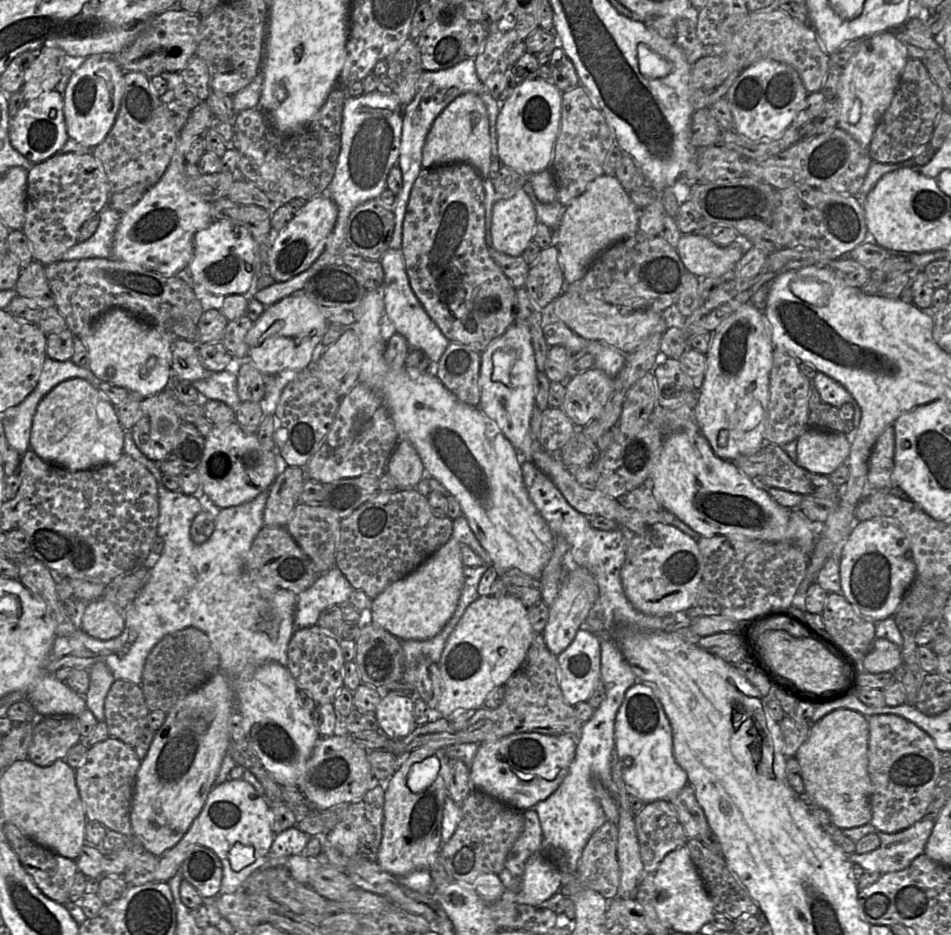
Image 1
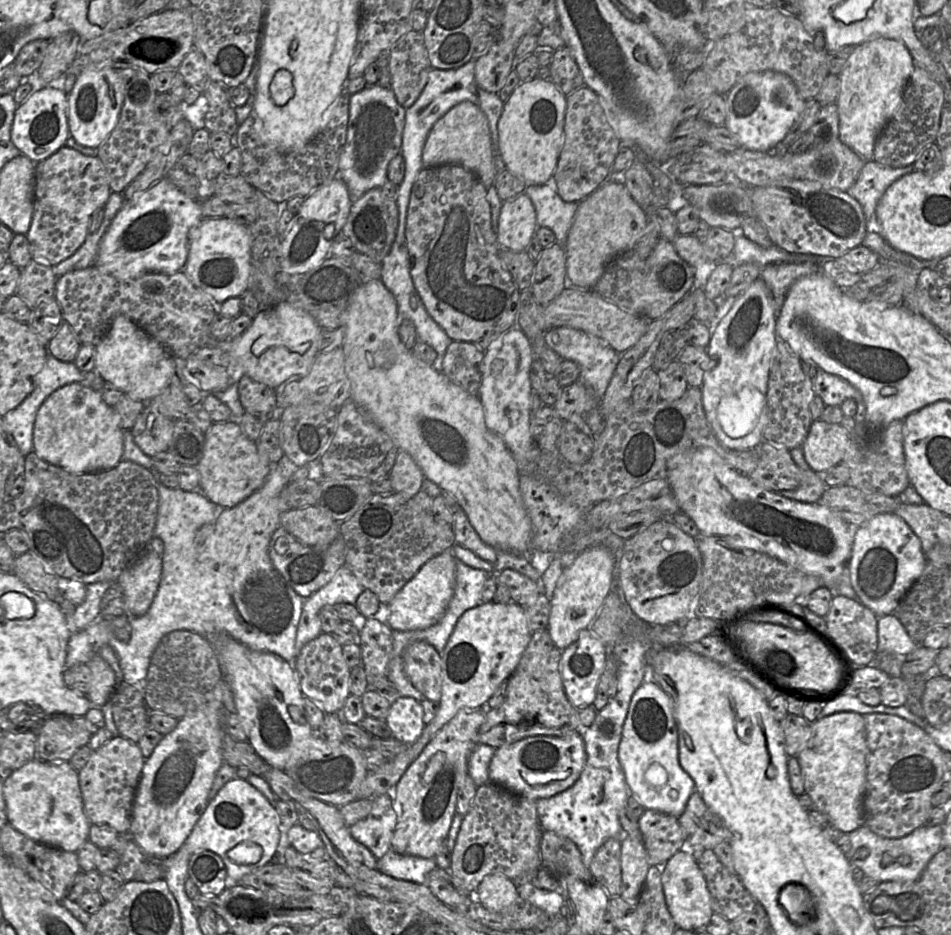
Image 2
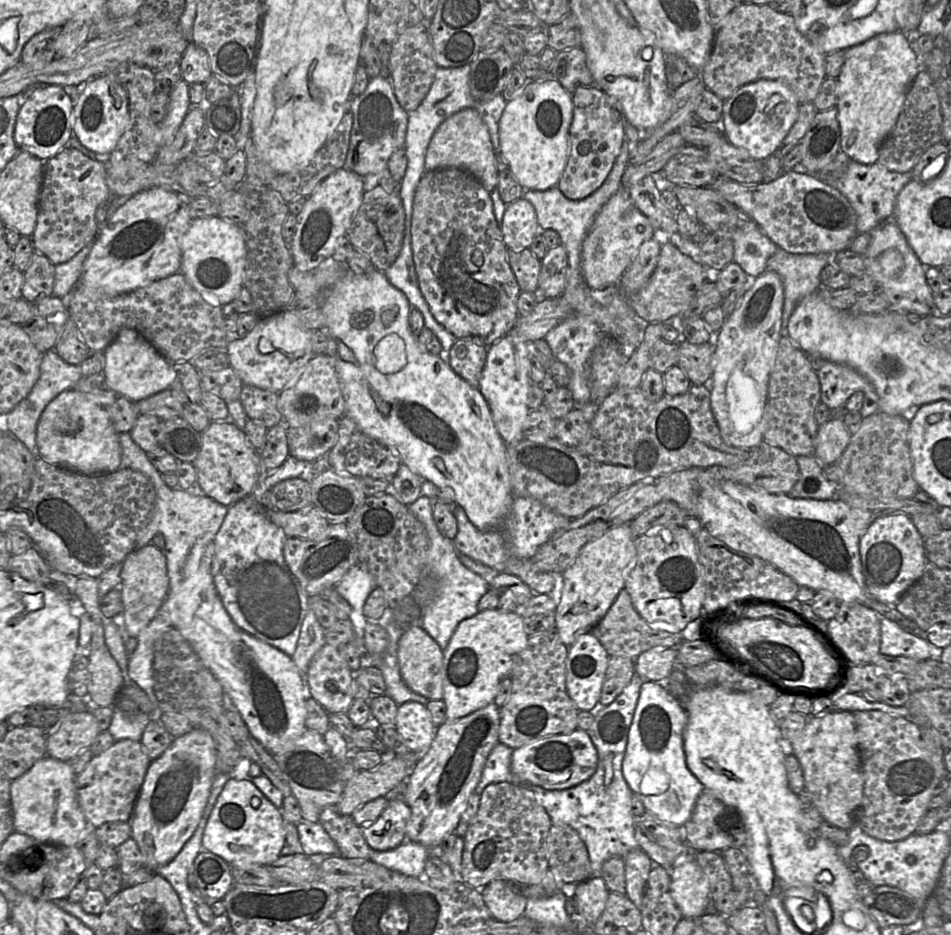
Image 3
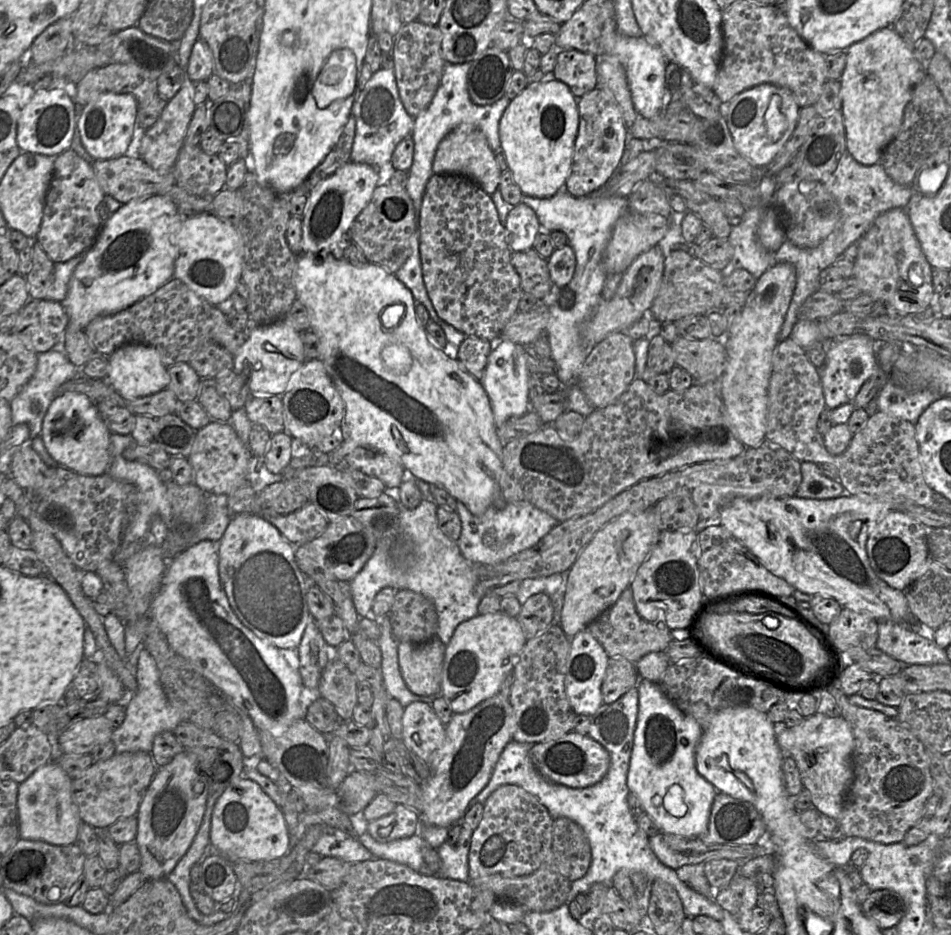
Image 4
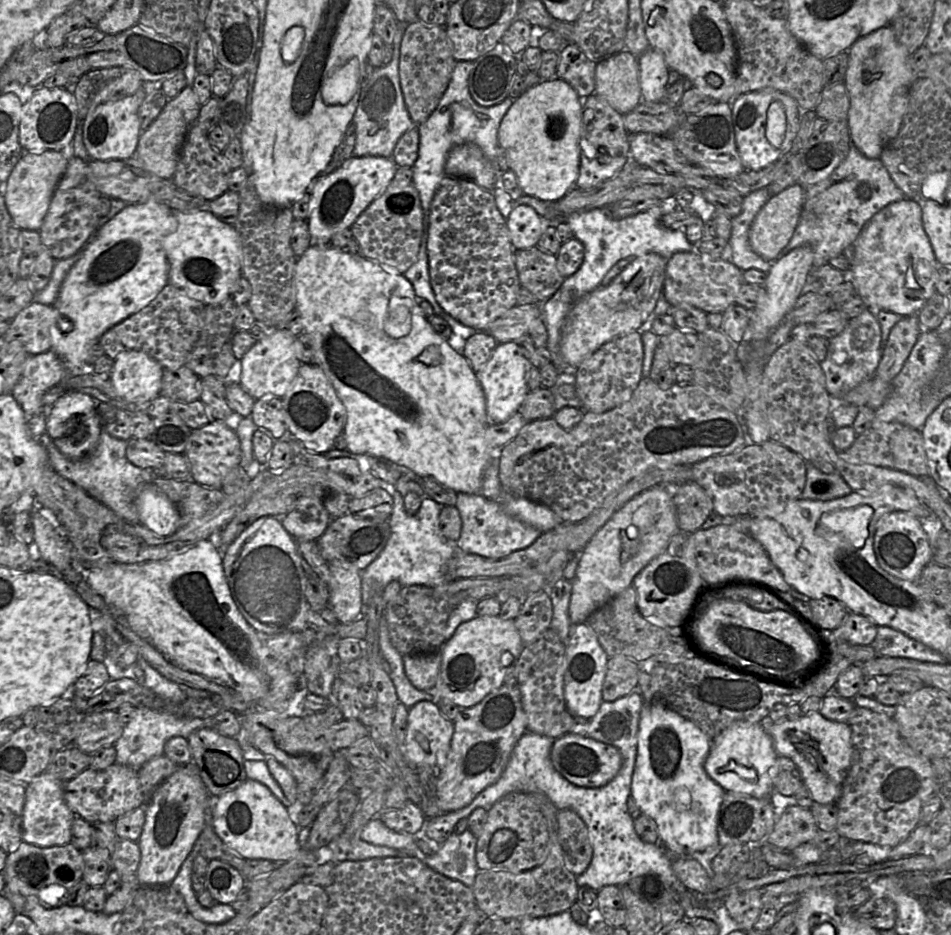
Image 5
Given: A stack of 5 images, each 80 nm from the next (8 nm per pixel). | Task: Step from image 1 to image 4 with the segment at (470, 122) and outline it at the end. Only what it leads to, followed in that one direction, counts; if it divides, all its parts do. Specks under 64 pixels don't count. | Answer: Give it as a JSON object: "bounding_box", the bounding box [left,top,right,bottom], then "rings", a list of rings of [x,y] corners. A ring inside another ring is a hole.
{"bounding_box":[432,124,500,196],"rings":[[[461,124],[449,132],[439,143],[432,166],[435,174],[455,174],[473,180],[491,196],[499,189],[500,171],[485,135],[474,125]]]}

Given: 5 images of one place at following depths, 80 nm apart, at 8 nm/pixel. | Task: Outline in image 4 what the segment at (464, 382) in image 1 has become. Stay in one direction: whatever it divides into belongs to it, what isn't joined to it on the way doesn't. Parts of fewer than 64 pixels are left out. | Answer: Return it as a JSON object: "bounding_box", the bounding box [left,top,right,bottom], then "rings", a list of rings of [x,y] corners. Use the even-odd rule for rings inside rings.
{"bounding_box":[456,337,494,381],"rings":[[[467,337],[459,346],[456,359],[467,373],[480,381],[493,346],[494,343],[488,340]]]}

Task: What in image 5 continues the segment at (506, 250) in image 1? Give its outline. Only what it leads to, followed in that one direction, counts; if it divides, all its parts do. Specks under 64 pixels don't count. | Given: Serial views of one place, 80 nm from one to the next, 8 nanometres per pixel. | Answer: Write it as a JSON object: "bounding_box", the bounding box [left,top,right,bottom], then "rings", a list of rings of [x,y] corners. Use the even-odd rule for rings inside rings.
{"bounding_box":[506,205,545,250],"rings":[[[527,205],[514,206],[506,224],[515,250],[536,246],[545,227],[544,220]]]}

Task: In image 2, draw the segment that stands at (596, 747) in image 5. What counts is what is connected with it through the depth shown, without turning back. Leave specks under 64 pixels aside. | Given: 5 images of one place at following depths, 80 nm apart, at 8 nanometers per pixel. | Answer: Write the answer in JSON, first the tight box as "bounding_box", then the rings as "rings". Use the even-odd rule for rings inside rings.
{"bounding_box":[489,731,586,800],"rings":[[[581,731],[565,736],[531,736],[495,749],[489,764],[489,783],[497,784],[531,800],[549,798],[569,787],[580,777],[586,764]]]}

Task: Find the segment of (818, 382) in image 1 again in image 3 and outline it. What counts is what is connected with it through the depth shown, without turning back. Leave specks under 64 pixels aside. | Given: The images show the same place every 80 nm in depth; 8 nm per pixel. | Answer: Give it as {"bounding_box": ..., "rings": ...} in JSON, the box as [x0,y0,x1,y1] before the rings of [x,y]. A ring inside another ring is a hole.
{"bounding_box":[817,361,879,418],"rings":[[[825,361],[817,372],[821,387],[821,402],[830,409],[839,409],[855,392],[864,393],[859,411],[863,418],[879,411],[879,397],[869,380],[857,370],[839,363]]]}

